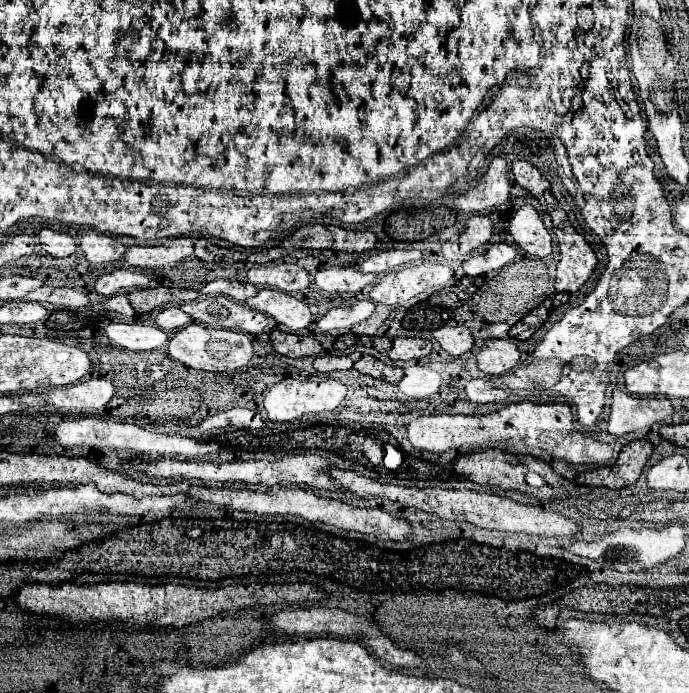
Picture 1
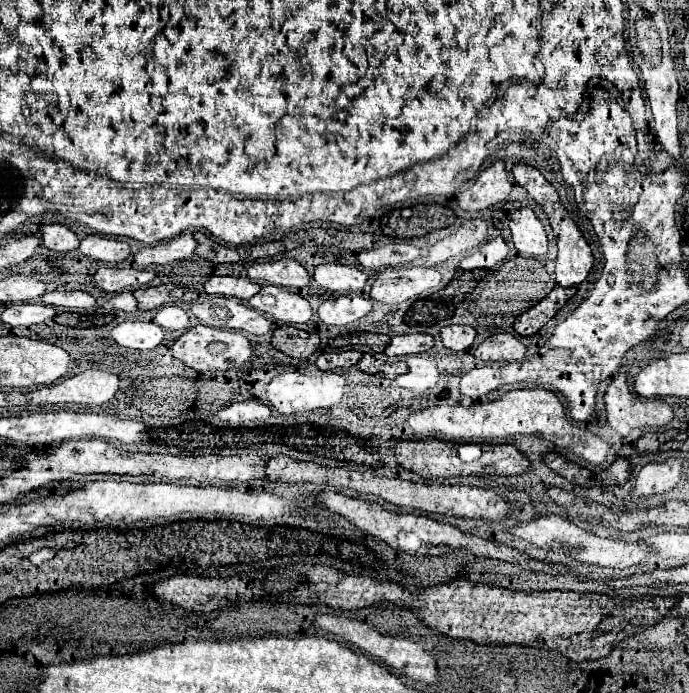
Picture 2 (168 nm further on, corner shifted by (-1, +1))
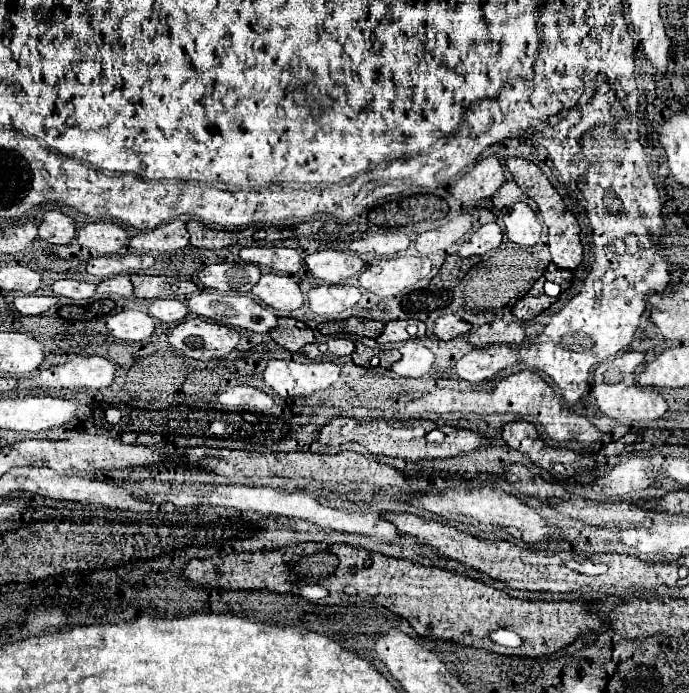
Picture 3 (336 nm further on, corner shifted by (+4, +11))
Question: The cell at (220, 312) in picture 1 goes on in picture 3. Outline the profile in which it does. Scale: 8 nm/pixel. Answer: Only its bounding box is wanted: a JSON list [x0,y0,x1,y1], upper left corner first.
[188,290,276,332]

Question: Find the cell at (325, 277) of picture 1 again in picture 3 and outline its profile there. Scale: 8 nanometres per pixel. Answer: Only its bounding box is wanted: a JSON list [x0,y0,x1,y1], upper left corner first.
[304,250,364,284]

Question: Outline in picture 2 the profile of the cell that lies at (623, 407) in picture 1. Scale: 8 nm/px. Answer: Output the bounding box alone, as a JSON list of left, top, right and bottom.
[605,374,673,436]

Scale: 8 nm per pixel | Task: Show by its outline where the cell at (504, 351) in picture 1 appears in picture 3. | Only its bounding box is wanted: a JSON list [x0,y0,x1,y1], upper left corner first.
[470,318,524,344]

